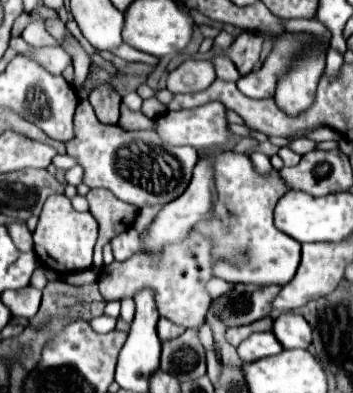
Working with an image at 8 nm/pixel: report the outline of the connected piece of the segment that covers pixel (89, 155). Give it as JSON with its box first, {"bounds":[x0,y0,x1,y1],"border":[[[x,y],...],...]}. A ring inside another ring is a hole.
{"bounds":[66,99,198,209],"border":[[[88,99],[80,101],[74,115],[74,139],[66,141],[66,153],[78,161],[78,165],[84,169],[82,183],[90,189],[104,187],[112,191],[120,201],[130,203],[138,209],[152,207],[152,205],[166,205],[180,197],[186,191],[186,185],[190,185],[194,165],[198,163],[198,153],[194,147],[174,147],[160,143],[160,137],[154,131],[124,131],[118,125],[104,125],[96,119],[96,113]]]}

